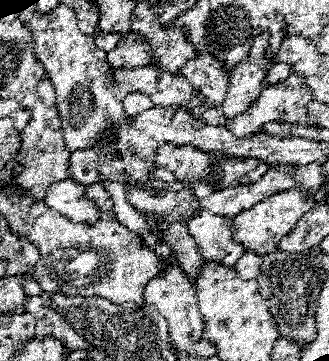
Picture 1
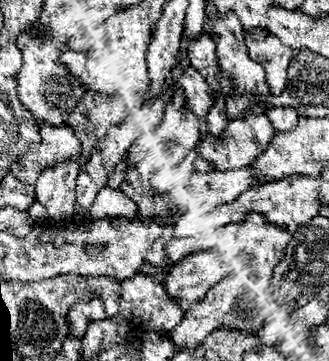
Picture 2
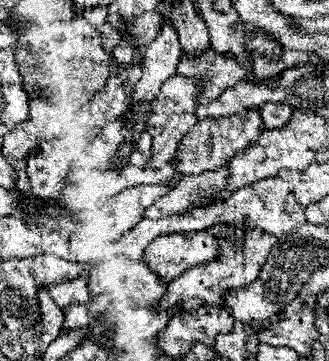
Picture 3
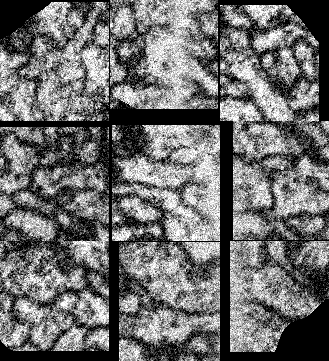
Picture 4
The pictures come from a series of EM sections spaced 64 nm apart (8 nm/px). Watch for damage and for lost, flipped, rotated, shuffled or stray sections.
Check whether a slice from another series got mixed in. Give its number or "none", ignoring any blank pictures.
none

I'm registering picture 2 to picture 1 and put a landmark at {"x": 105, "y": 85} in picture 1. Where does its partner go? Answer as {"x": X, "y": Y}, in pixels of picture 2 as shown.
{"x": 82, "y": 226}

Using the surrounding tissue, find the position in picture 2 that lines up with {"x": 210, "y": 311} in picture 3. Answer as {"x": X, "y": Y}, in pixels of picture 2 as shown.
{"x": 237, "y": 329}

